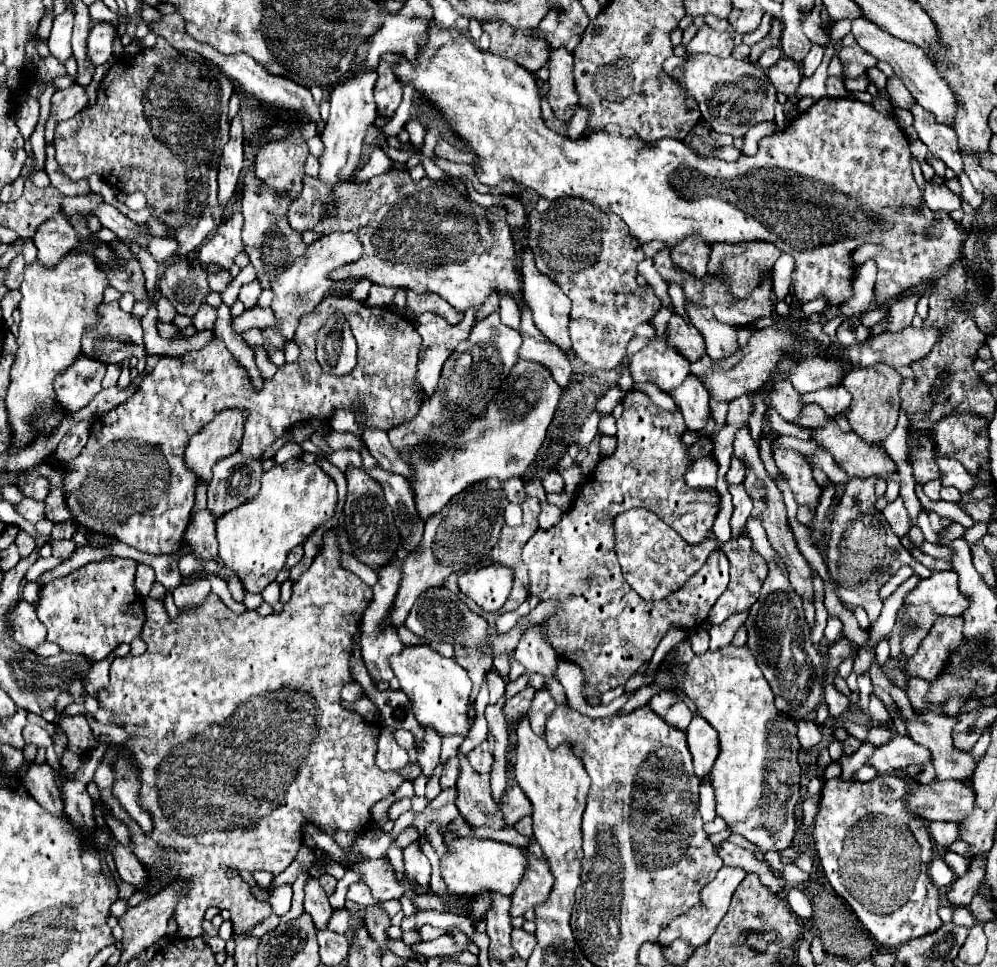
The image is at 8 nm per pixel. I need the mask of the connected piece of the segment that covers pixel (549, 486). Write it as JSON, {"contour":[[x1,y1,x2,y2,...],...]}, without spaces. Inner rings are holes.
{"contour":[[550,472,544,480,542,480,546,492,564,492,564,480,558,472]]}

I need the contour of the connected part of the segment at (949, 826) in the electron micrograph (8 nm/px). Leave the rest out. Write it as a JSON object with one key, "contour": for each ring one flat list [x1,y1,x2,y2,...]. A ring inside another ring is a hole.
{"contour":[[930,822,930,834,936,844,940,844,944,850,950,848,952,842,958,840,958,822]]}

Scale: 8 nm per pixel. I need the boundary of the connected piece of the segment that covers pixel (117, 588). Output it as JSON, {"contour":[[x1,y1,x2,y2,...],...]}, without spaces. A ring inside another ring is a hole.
{"contour":[[114,556,90,562,42,586,38,618,48,630,48,640,56,642,64,652,86,654,92,662,100,662,118,644,138,638,142,634,144,610,134,587,136,566,138,562,132,558]]}

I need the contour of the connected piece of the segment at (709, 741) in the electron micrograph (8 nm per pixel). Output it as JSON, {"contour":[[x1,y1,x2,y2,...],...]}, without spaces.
{"contour":[[696,716,692,718,686,730,686,736,688,736,688,748,692,752,692,760,694,760,694,772,698,778,702,778,712,770,712,764,720,754,718,734,702,716]]}

